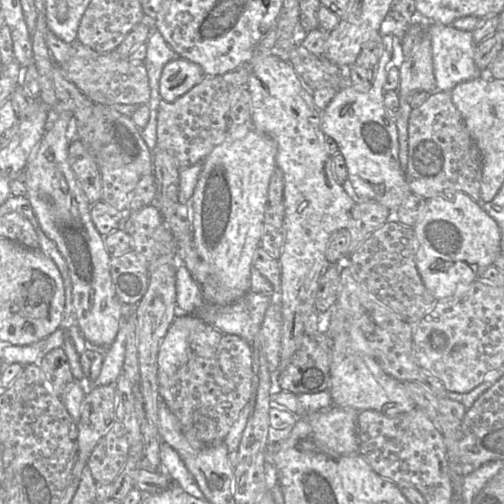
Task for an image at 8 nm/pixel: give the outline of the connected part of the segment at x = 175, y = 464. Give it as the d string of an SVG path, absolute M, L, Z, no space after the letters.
M162 441L160 445L161 469L171 479L172 484L180 486L193 497L204 500L204 494L197 485L178 452L169 444Z

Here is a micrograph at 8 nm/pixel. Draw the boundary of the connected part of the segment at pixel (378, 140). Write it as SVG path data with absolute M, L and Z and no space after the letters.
M392 34L384 35L384 49L375 65L373 83L366 93L356 91L352 86L337 91L331 102L321 113L320 128L324 135L332 138L339 153L345 159L348 178L343 184L346 192L355 201L377 201L392 214L411 193L406 171L399 162L398 132L395 120L385 111L383 85L393 55Z

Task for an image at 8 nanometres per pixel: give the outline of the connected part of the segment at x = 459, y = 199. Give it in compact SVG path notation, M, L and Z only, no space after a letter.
M460 191L444 192L427 200L421 219L414 227L416 236L416 266L424 285L436 299L459 296L472 283L479 280L483 272L494 265L501 251L501 231L497 222L489 216L479 202Z

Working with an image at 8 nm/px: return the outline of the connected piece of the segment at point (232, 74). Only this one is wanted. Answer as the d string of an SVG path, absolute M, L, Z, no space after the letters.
M251 61L223 75L204 77L172 103L160 101L157 109L157 142L153 151L168 151L176 158L179 170L204 161L226 139L228 113L240 93L248 89L250 64Z

